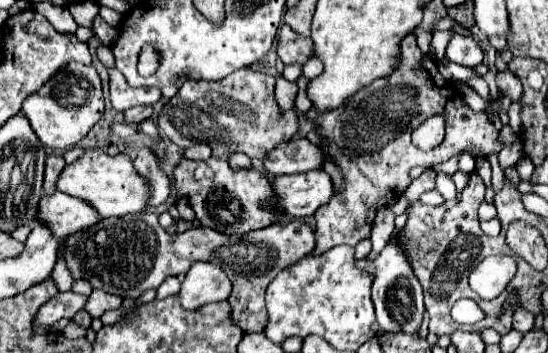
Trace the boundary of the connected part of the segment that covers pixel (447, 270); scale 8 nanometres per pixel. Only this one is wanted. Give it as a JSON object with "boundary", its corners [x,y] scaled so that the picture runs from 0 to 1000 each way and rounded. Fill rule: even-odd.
{"boundary":[[[861,490],[854,521],[843,538],[843,569],[828,581],[828,592],[814,592],[810,581],[799,586],[781,586],[770,581],[766,569],[748,575],[745,586],[745,626],[741,643],[719,666],[715,688],[730,700],[745,739],[748,756],[755,762],[755,779],[763,785],[766,807],[774,813],[774,864],[785,892],[785,938],[796,949],[821,949],[832,932],[839,938],[876,938],[883,926],[905,932],[912,949],[923,949],[934,932],[934,904],[931,881],[920,881],[916,858],[923,836],[909,836],[898,853],[876,847],[858,813],[854,813],[854,779],[865,751],[872,751],[883,728],[891,722],[931,722],[942,728],[927,694],[920,688],[920,671],[891,671],[876,649],[872,626],[872,586],[883,569],[883,518],[872,490]],[[843,841],[861,841],[876,875],[887,887],[887,898],[876,915],[865,921],[839,921],[821,898],[825,864],[843,847]]]}

